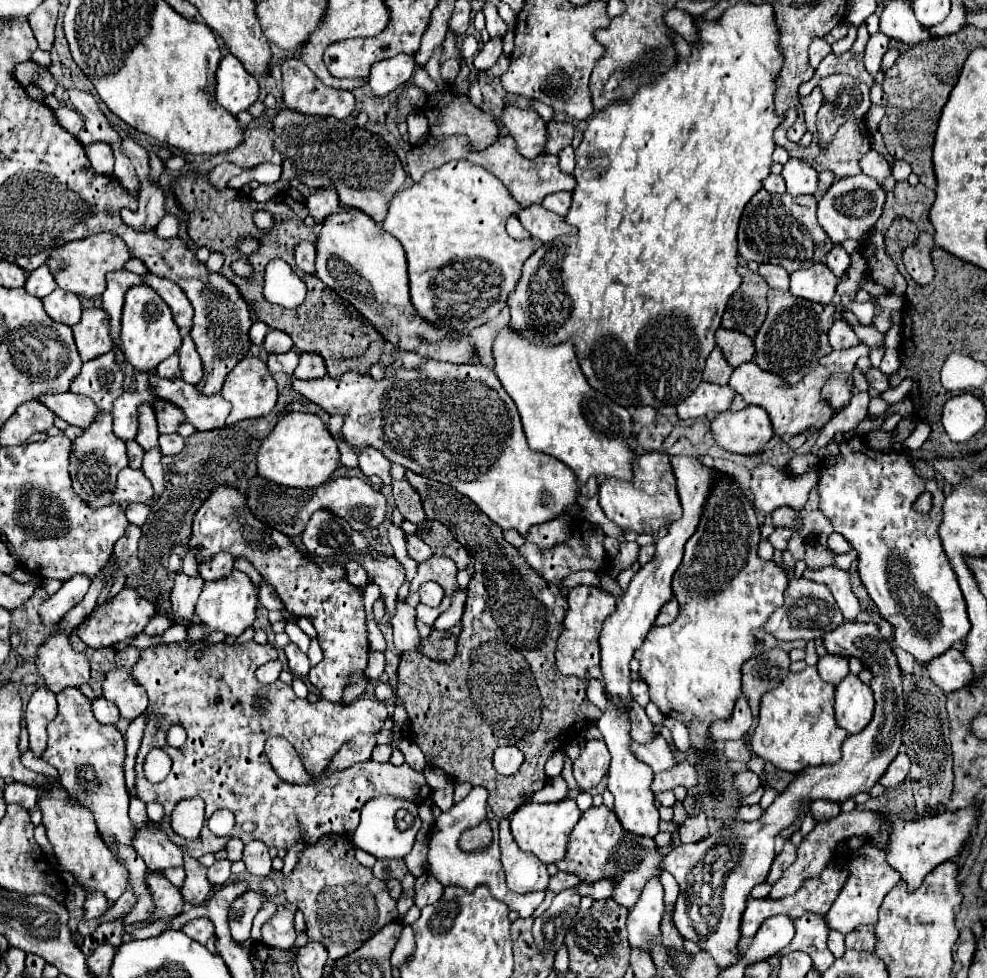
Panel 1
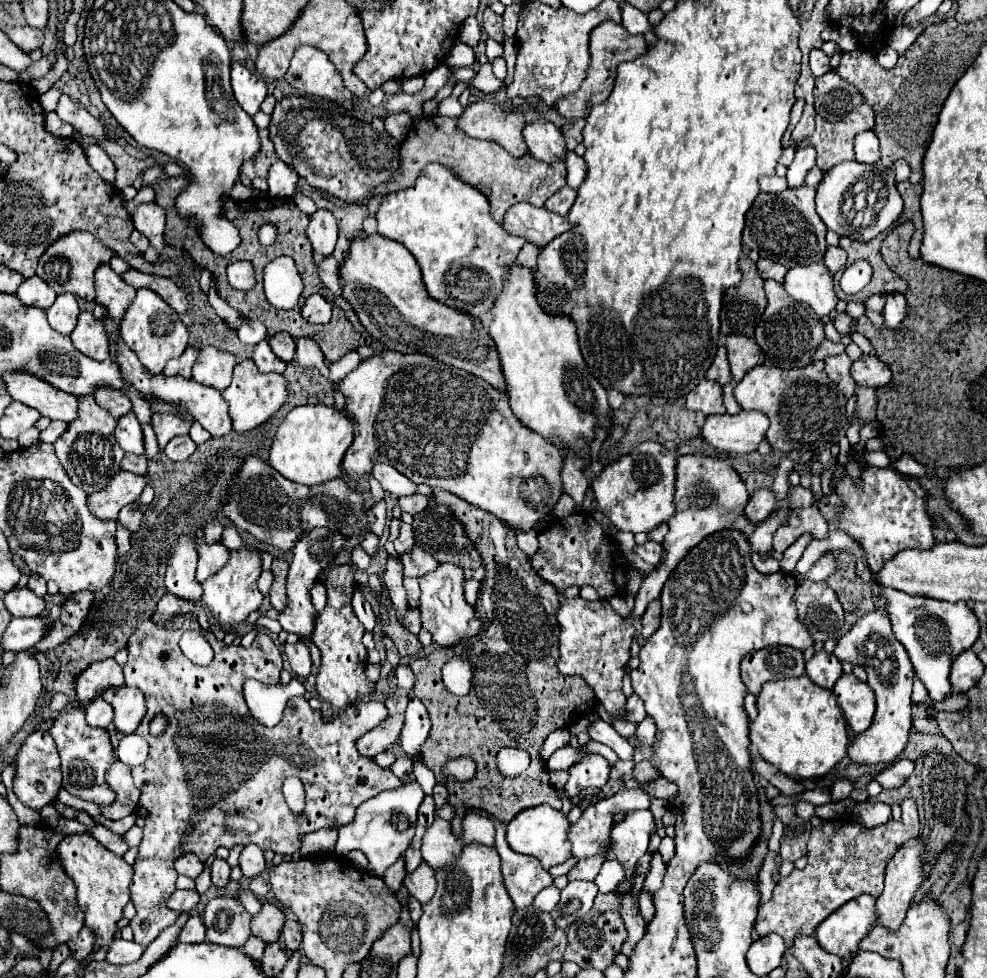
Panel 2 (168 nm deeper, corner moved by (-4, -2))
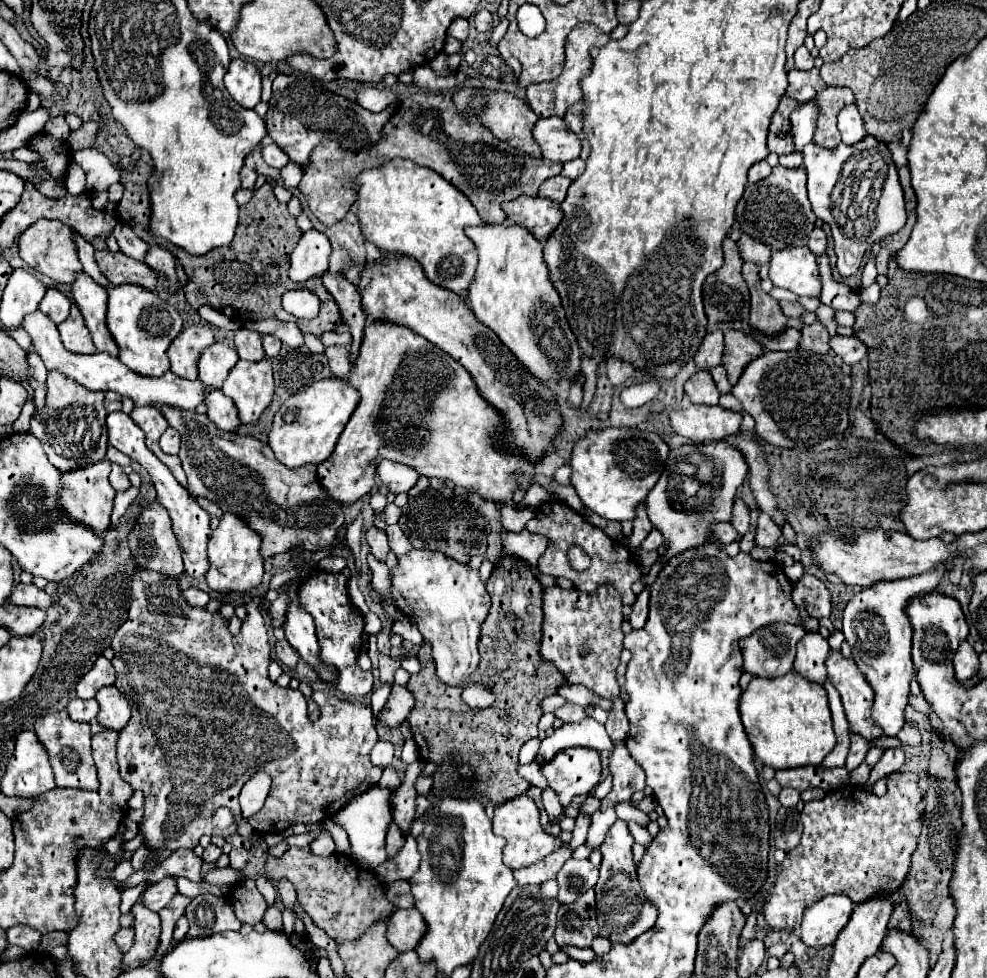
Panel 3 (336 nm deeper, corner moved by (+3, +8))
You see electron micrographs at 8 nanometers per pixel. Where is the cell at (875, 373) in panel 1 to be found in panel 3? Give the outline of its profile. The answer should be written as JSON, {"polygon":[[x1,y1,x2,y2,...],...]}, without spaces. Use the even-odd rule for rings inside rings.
{"polygon":[[833,335,833,337,829,339,829,345,831,345,831,349,835,351,835,355,839,355,847,365,855,365,855,363,859,363,859,361,867,355,865,345,863,345,857,337]]}

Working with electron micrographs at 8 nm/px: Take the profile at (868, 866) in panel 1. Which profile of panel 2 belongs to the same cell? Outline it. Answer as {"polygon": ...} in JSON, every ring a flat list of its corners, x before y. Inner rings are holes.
{"polygon":[[860,895,824,919,816,929,816,939,826,951,848,957,858,949,860,939,872,931,876,917,876,897]]}

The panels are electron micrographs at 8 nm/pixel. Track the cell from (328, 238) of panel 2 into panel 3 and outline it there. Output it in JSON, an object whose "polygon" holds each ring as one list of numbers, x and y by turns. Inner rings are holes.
{"polygon":[[315,229,303,233,301,241,291,253,289,279,293,283,305,283,313,277,323,277,327,273,329,255,331,255,331,245,323,233]]}

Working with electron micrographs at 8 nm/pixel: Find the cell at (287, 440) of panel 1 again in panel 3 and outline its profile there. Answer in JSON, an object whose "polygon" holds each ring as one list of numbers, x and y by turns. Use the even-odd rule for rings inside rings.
{"polygon":[[329,377,315,381,303,393,289,397,279,411,275,413,273,427,269,433,269,447,273,449,277,461,283,465,297,469,305,463,319,465,323,463,335,449,339,435,343,433,351,413,359,403,359,391,341,377]]}

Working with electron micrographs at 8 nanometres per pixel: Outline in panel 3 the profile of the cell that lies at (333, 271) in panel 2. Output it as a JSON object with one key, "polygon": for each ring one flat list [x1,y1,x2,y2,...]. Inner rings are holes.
{"polygon":[[327,273,323,277,323,285,337,301,343,323,349,327,349,333,353,337,349,345,349,353,351,353,351,363,355,363,355,359,359,357,359,347,363,341,363,325,367,317,361,307,361,295,341,273]]}

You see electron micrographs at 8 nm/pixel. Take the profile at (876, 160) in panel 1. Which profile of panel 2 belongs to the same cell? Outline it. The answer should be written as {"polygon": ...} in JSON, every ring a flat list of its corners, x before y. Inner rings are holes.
{"polygon":[[864,131,862,135,856,135,854,151,856,151,856,161,858,163,866,163,866,165,878,163,880,161,880,149,878,149,876,133,874,131]]}

